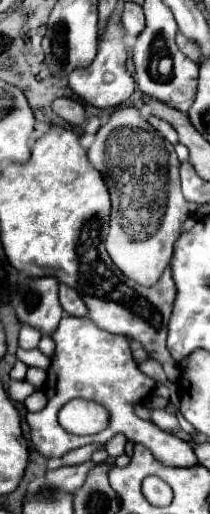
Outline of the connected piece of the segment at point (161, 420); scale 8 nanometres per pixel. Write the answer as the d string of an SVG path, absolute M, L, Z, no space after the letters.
M153 409L153 411L151 411L151 419L153 419L153 423L155 423L157 427L161 427L163 431L173 431L177 437L181 437L181 439L185 439L185 441L191 441L191 437L179 427L177 417L175 417L173 413L169 413L169 411L165 411L165 409Z

